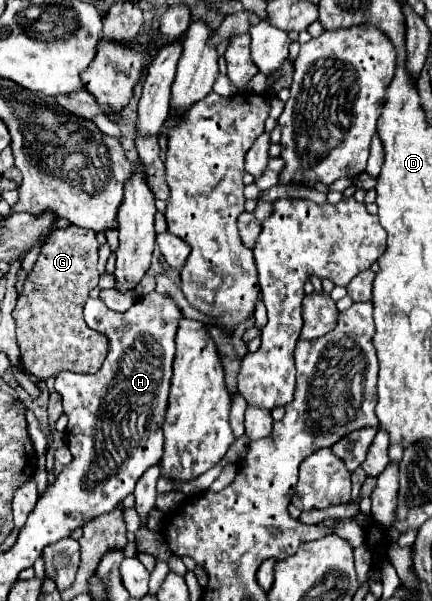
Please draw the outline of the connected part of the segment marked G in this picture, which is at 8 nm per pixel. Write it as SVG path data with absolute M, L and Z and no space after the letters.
M70 226L54 230L40 248L40 256L28 274L16 310L16 338L20 346L20 364L36 380L56 378L68 370L78 374L94 374L106 354L108 338L86 326L82 308L90 298L90 290L98 286L98 242L96 232Z

